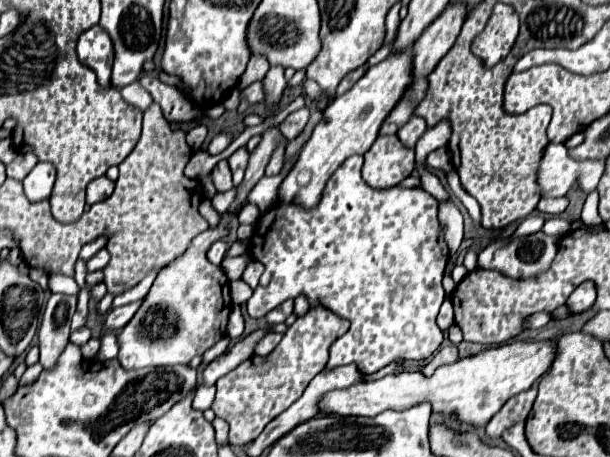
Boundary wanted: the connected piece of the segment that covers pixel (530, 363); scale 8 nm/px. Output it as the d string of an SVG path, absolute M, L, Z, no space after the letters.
M512 341L494 349L486 349L474 357L466 357L462 361L456 361L452 365L442 365L436 369L436 373L432 377L424 377L418 371L404 371L400 375L386 375L380 381L372 381L372 383L356 383L350 385L348 389L338 389L338 391L328 391L324 393L324 397L320 399L320 413L322 415L338 415L338 417L376 417L378 413L386 411L386 409L408 409L416 403L422 401L430 401L434 405L436 413L456 413L460 421L472 423L476 427L486 425L498 411L500 405L504 405L510 397L526 391L532 387L532 383L536 379L540 379L552 365L552 361L558 355L558 345L556 341Z

